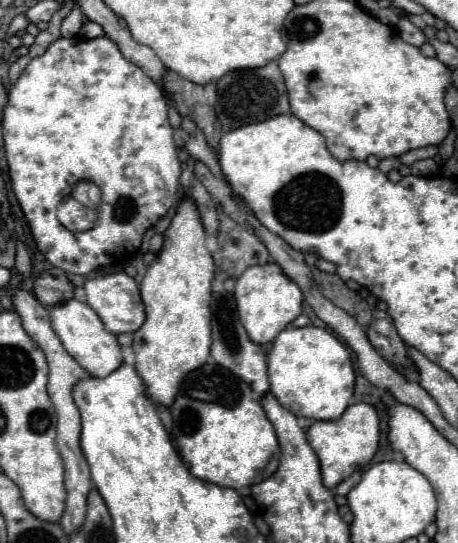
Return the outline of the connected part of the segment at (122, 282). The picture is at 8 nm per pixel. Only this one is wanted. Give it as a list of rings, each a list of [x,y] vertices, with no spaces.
[[[125,272],[97,276],[97,278],[85,280],[83,288],[85,288],[87,304],[97,312],[97,316],[101,318],[101,322],[109,332],[123,334],[123,332],[137,332],[141,328],[145,320],[145,308],[139,296],[139,286],[131,276],[127,276]]]

